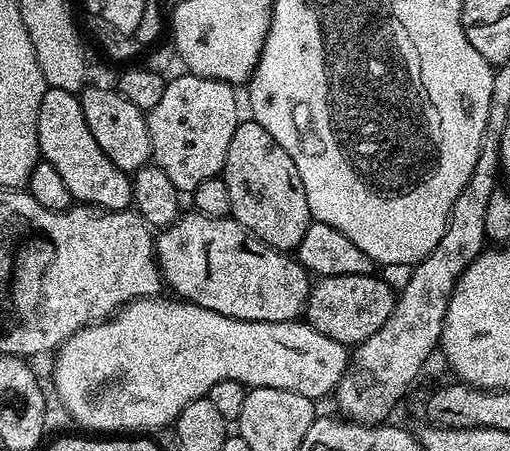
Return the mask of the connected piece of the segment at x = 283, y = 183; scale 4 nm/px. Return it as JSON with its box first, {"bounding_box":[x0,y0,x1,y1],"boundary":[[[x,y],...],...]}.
{"bounding_box":[223,121,311,253],"boundary":[[[252,121],[238,122],[235,133],[231,133],[223,178],[231,196],[232,218],[268,247],[286,253],[296,252],[311,222],[307,193],[303,181],[299,181],[295,161],[291,161],[287,149],[283,149],[263,125]]]}

